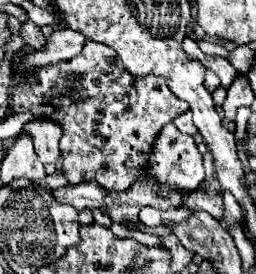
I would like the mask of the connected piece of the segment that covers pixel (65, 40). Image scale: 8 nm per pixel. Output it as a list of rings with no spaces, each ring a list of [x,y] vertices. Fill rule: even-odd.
[[[71,28],[53,32],[49,38],[49,44],[45,46],[45,52],[29,52],[23,56],[23,62],[17,66],[17,70],[27,70],[29,66],[49,66],[49,64],[59,64],[63,60],[71,60],[77,56],[87,38],[81,32],[75,32]]]

